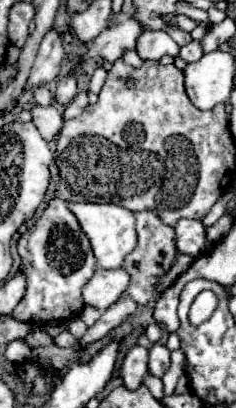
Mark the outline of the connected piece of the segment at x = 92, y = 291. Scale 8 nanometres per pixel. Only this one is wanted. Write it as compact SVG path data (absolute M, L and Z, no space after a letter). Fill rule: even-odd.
M97 269L93 277L83 285L83 301L99 311L113 305L129 285L129 275L123 269Z

